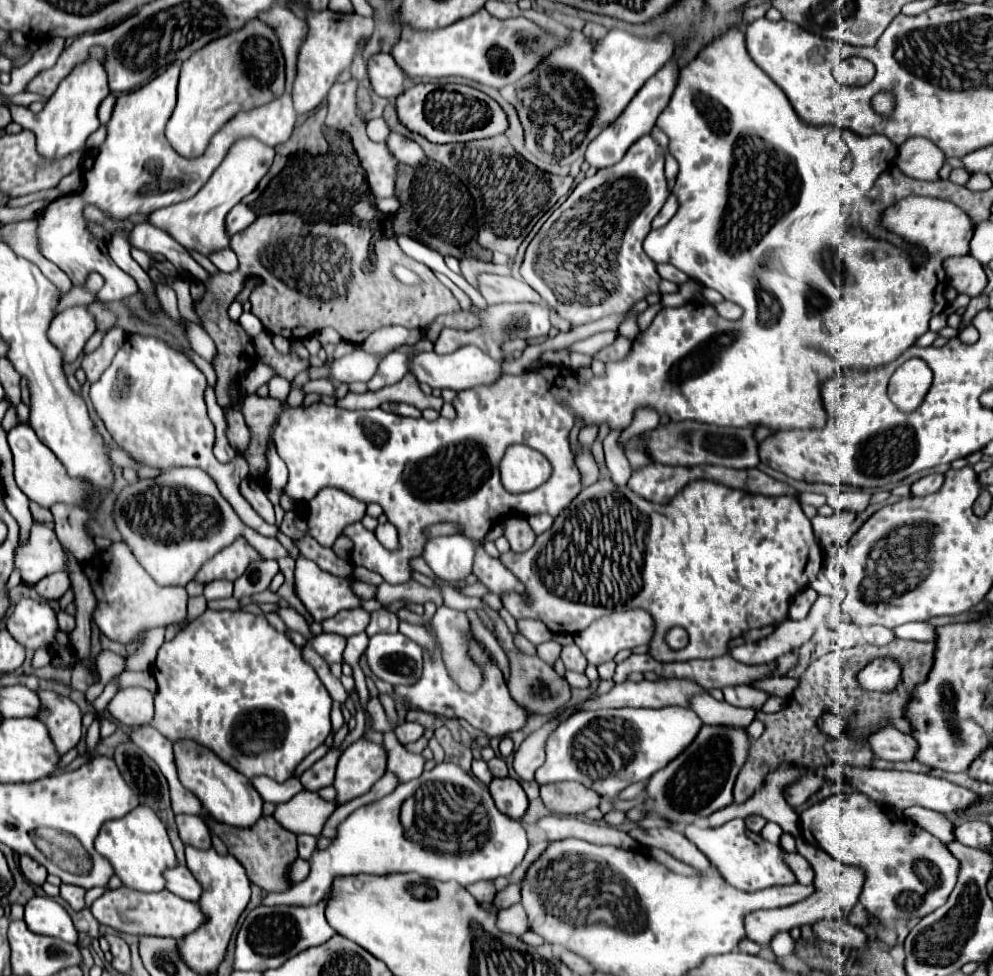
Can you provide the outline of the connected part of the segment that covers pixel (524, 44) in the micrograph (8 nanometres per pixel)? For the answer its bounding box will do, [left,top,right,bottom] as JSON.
[391,8,557,88]

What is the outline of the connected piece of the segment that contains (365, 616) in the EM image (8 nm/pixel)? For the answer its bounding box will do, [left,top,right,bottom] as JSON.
[323,608,371,636]

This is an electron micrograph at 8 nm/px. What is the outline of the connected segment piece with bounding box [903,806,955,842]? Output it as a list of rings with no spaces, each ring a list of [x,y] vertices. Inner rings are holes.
[[[907,808],[903,810],[903,816],[911,822],[915,822],[917,826],[925,828],[927,832],[931,832],[935,838],[939,838],[941,842],[953,842],[953,834],[951,834],[951,822],[945,820],[941,814],[925,810],[925,808]]]

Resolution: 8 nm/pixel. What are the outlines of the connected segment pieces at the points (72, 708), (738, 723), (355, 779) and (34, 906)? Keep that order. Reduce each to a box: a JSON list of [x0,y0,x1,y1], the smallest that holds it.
[[35,690,81,752],[691,694,755,728],[335,740,387,804],[25,896,77,942]]

